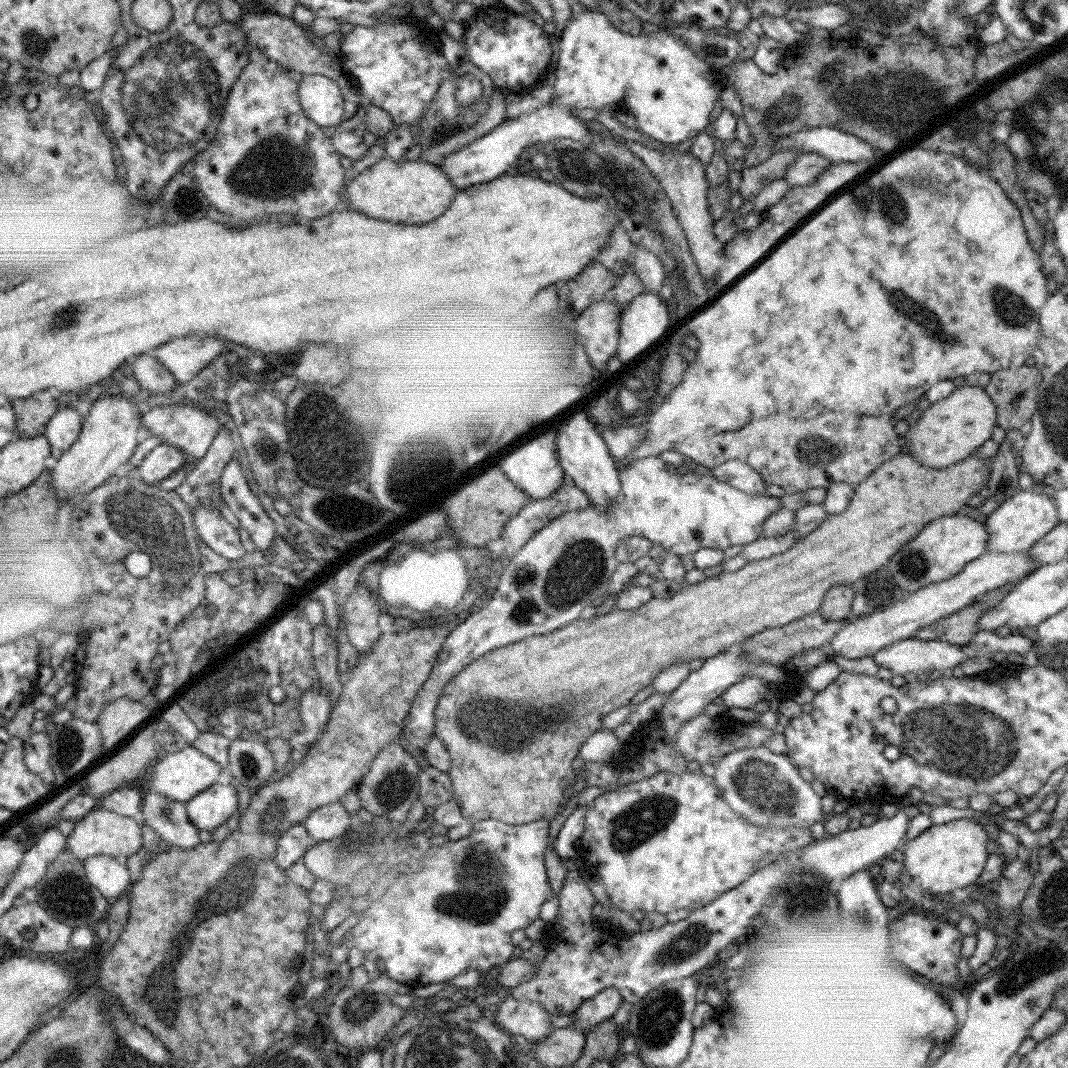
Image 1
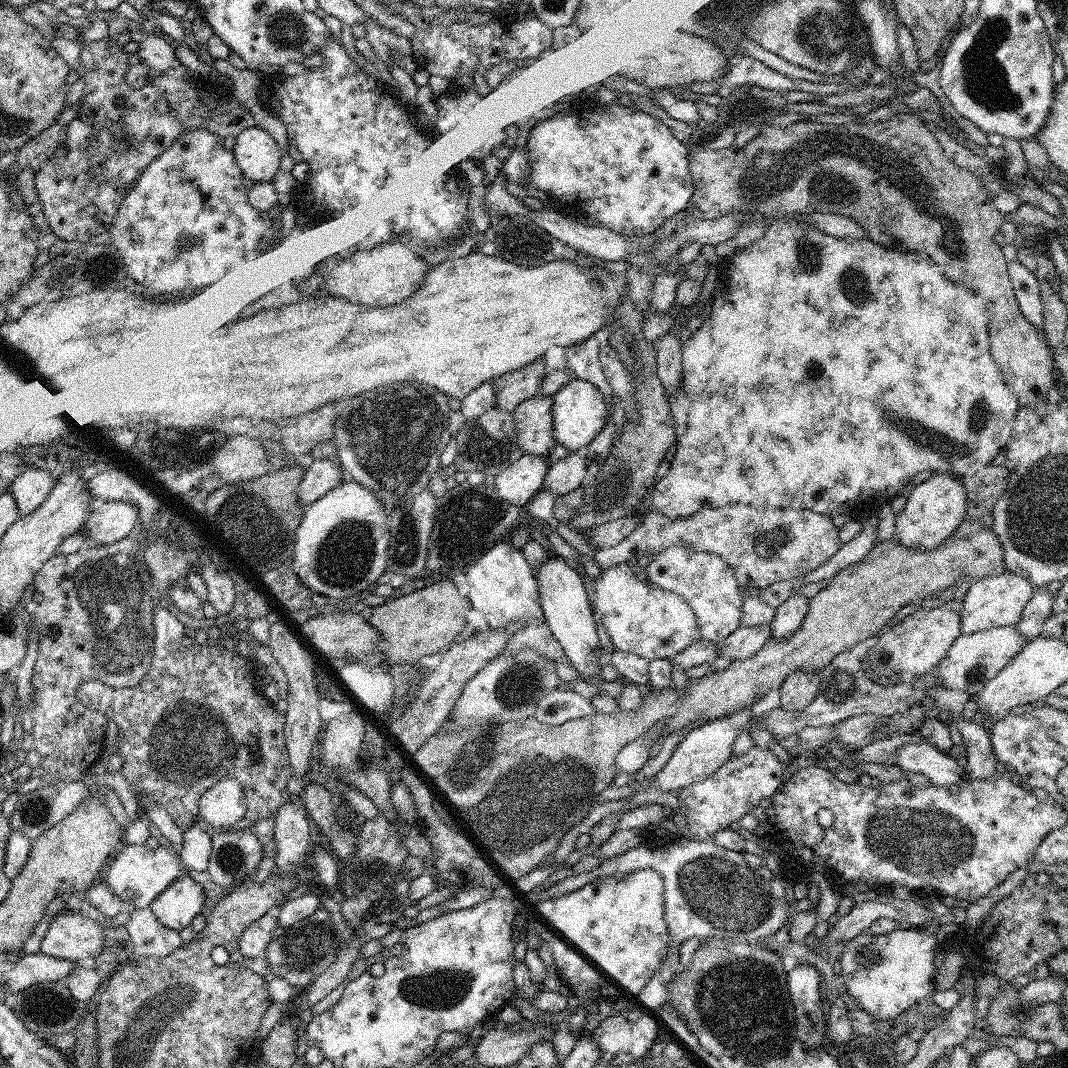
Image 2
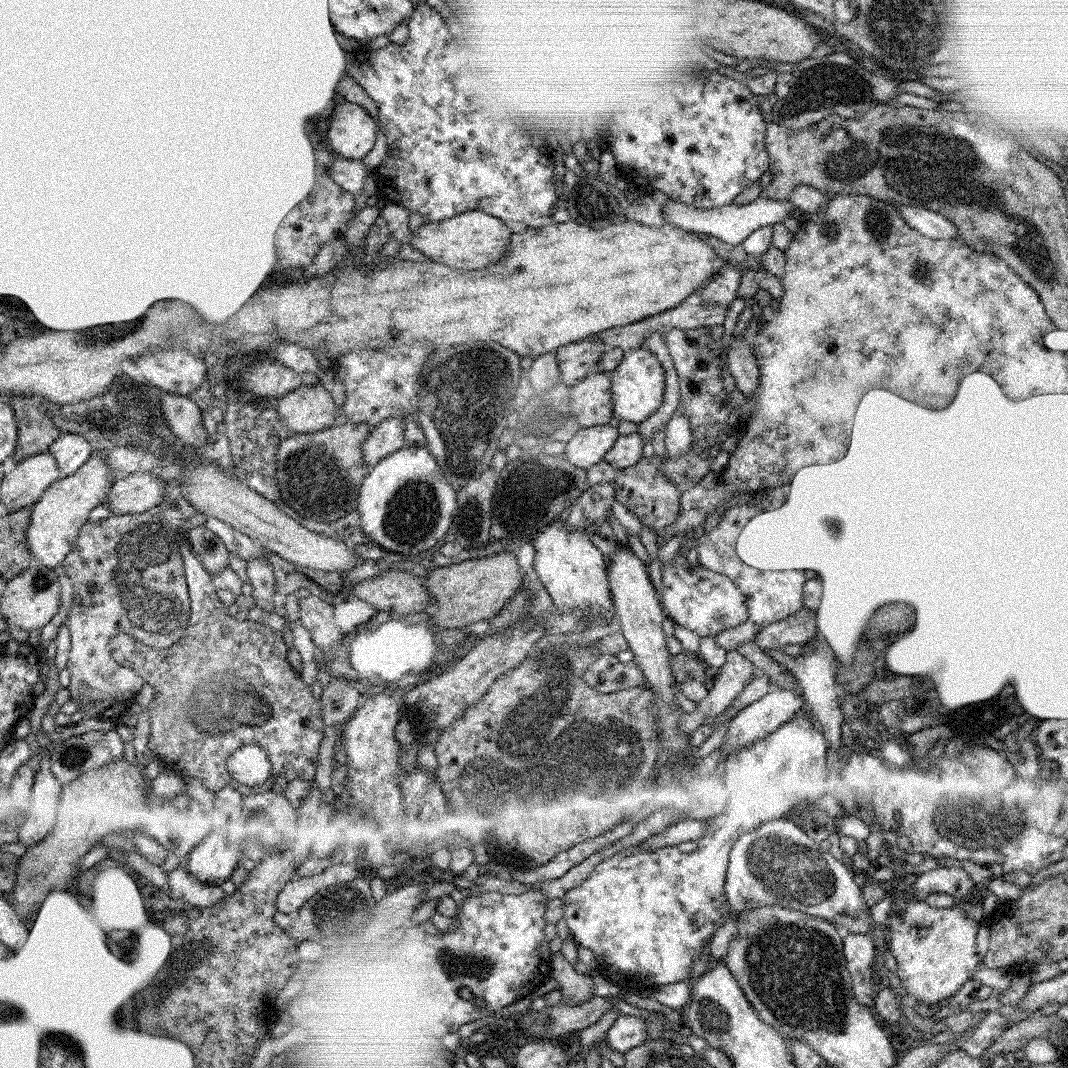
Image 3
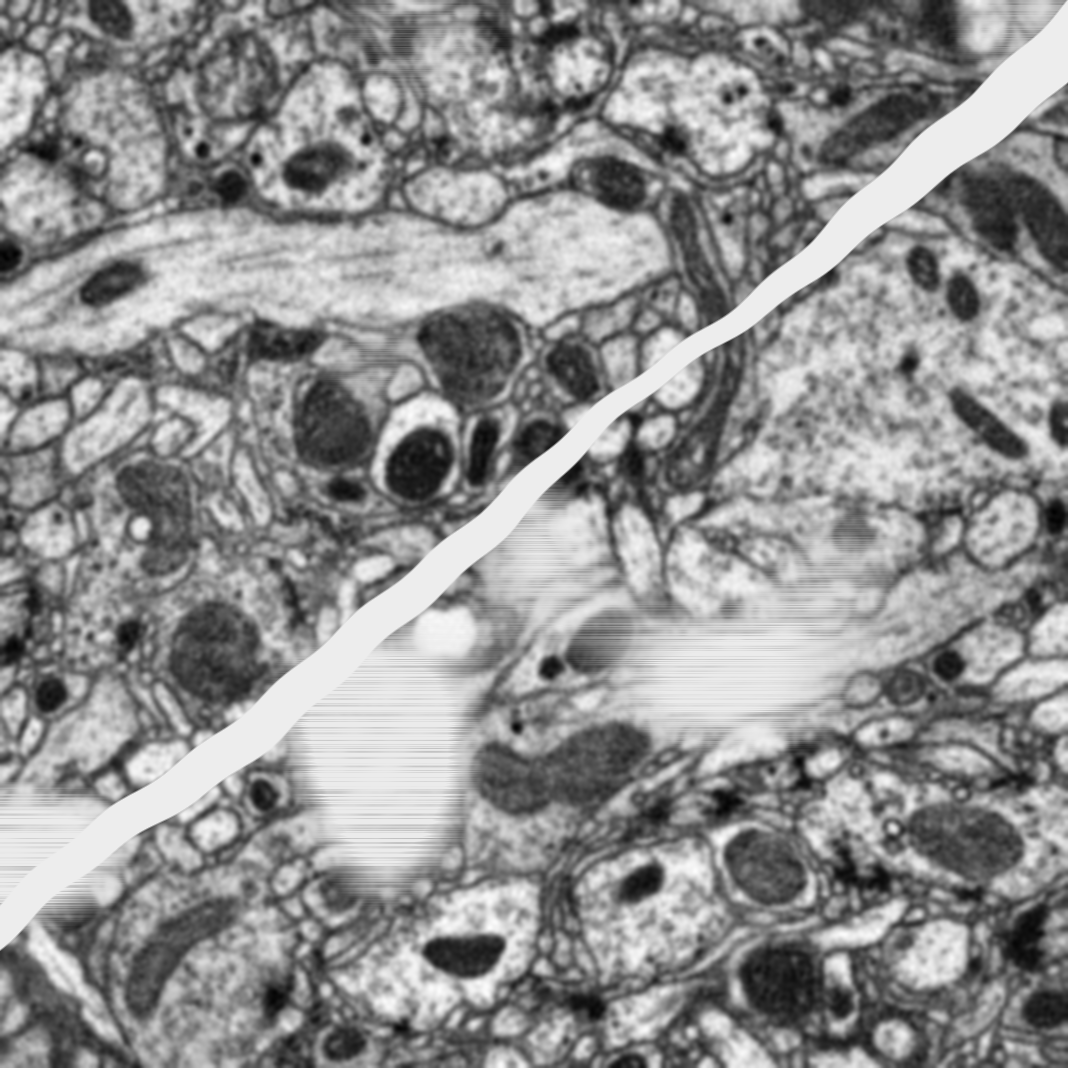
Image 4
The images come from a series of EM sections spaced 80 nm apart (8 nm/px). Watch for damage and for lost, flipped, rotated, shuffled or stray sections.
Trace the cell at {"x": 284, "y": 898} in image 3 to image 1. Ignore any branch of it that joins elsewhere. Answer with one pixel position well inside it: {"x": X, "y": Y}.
{"x": 293, "y": 845}

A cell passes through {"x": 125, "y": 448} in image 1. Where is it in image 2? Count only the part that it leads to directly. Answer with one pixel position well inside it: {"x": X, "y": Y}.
{"x": 33, "y": 540}

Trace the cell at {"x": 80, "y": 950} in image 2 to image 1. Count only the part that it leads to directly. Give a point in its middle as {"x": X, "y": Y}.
{"x": 102, "y": 832}

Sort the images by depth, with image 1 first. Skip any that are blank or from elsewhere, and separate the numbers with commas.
1, 4, 2, 3

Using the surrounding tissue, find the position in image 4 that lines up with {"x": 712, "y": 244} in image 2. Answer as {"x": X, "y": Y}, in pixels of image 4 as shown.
{"x": 799, "y": 198}

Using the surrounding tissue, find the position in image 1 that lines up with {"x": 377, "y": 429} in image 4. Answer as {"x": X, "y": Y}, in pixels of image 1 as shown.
{"x": 367, "y": 444}

